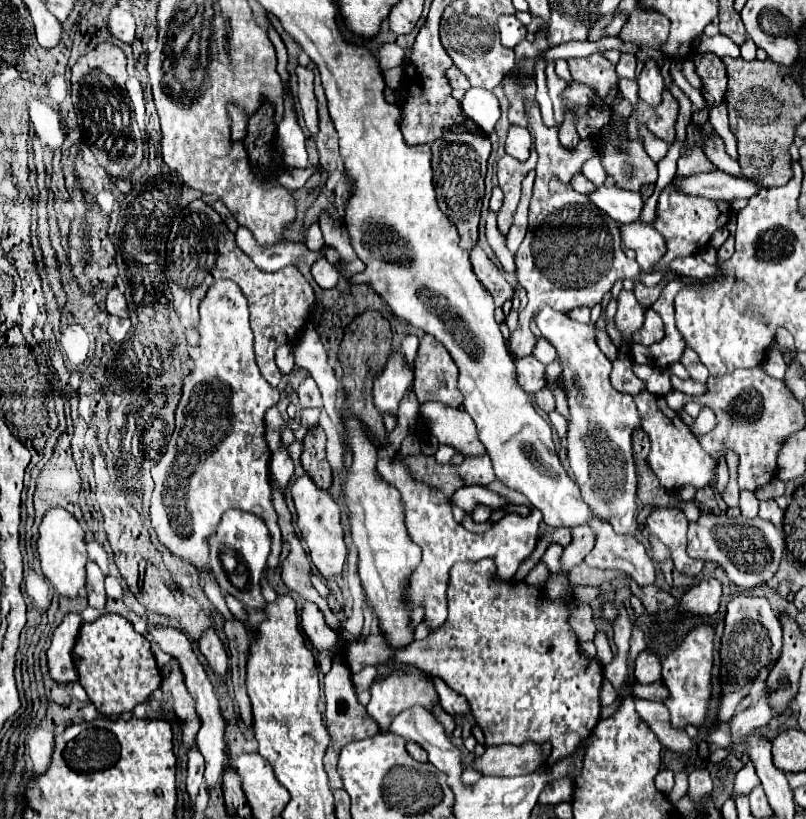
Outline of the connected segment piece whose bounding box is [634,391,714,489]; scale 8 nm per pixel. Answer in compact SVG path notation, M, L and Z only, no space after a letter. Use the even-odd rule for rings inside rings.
M644 391L642 395L636 395L634 401L642 419L642 429L648 433L652 443L652 449L646 461L650 471L660 479L662 487L664 489L680 489L684 485L692 485L696 489L706 487L714 471L714 461L710 461L710 457L704 455L696 435L692 435L692 431L680 419L680 415L666 405L662 395L652 395Z

